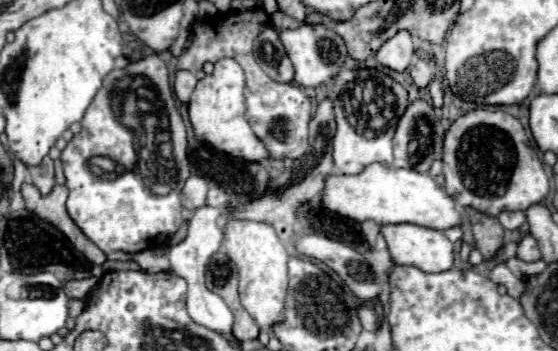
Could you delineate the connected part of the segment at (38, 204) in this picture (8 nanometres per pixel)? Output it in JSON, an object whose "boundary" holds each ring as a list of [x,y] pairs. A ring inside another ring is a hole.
{"boundary":[[[24,183],[22,185],[22,197],[26,203],[26,209],[32,211],[34,215],[38,215],[40,219],[52,223],[58,231],[62,231],[68,241],[92,263],[98,263],[104,267],[104,271],[112,271],[112,269],[140,269],[136,261],[106,261],[106,255],[92,243],[88,241],[88,237],[84,237],[84,233],[76,227],[76,223],[68,217],[66,213],[66,197],[68,197],[68,189],[64,185],[54,185],[54,189],[48,195],[42,195],[34,185]]]}

